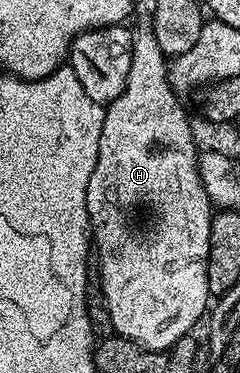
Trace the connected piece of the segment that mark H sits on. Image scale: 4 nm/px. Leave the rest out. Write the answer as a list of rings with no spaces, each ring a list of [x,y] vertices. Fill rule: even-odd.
[[[151,24],[135,26],[132,34],[132,59],[130,75],[126,77],[126,87],[118,99],[114,99],[104,110],[102,123],[102,139],[98,139],[98,163],[94,163],[94,172],[90,174],[90,183],[86,187],[86,211],[91,236],[94,238],[94,249],[100,252],[98,272],[102,291],[106,299],[106,307],[110,311],[110,319],[114,323],[116,333],[126,340],[140,345],[144,349],[167,351],[172,348],[179,337],[187,337],[193,332],[196,324],[201,324],[210,305],[210,294],[207,287],[208,256],[210,255],[210,223],[214,206],[206,195],[206,187],[200,178],[198,164],[198,148],[192,138],[192,129],[188,126],[188,113],[180,106],[181,98],[168,81],[169,62],[166,60],[163,44],[157,39]]]

